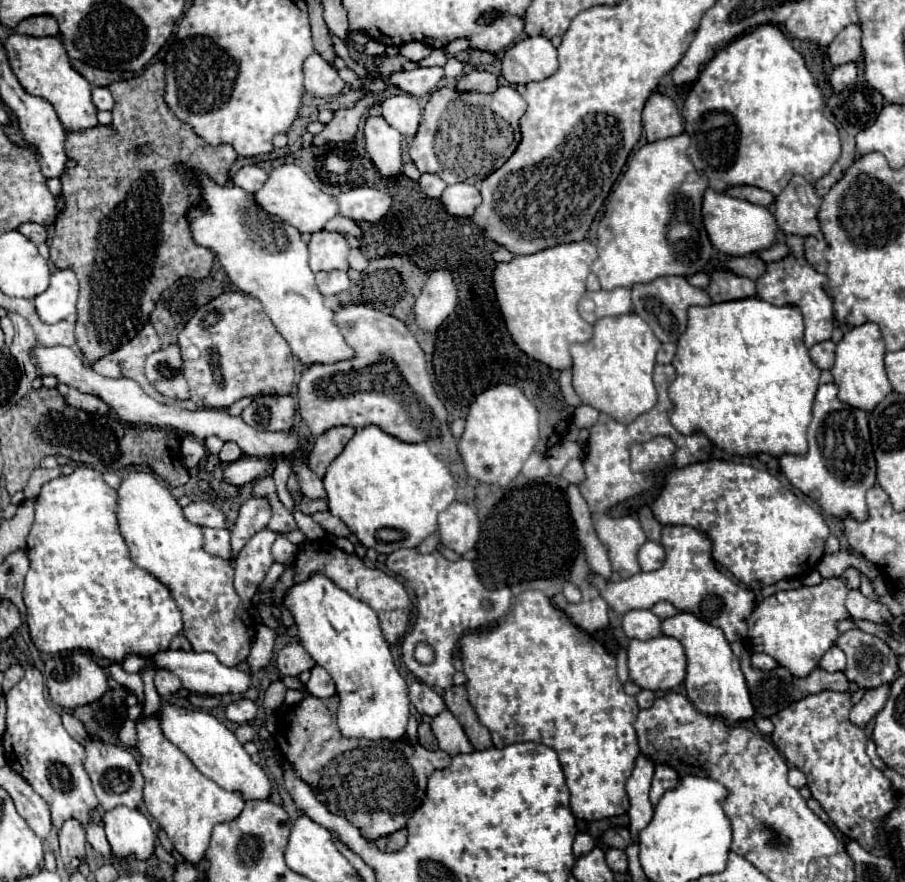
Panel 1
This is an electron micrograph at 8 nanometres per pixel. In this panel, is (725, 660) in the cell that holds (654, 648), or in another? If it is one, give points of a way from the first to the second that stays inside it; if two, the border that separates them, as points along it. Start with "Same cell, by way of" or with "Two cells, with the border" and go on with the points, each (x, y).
Two cells, with the border (662, 634), (677, 639), (677, 641), (679, 641), (679, 643), (683, 645), (683, 649), (685, 650), (686, 677), (682, 687)

